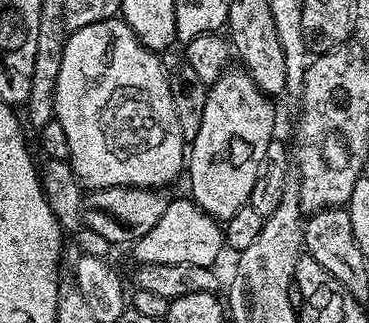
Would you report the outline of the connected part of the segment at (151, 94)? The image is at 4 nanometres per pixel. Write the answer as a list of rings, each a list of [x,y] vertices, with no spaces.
[[[123,18],[94,22],[90,26],[82,26],[77,32],[67,33],[62,54],[62,71],[58,73],[58,86],[54,90],[54,110],[56,111],[54,119],[62,122],[62,130],[66,130],[66,139],[70,145],[67,161],[85,189],[122,186],[160,190],[165,187],[163,184],[172,184],[179,176],[181,179],[186,168],[186,141],[178,126],[178,114],[174,114],[174,102],[170,102],[170,86],[166,82],[163,59],[146,46],[142,46],[142,42],[138,42],[134,30],[130,30],[130,26]]]

